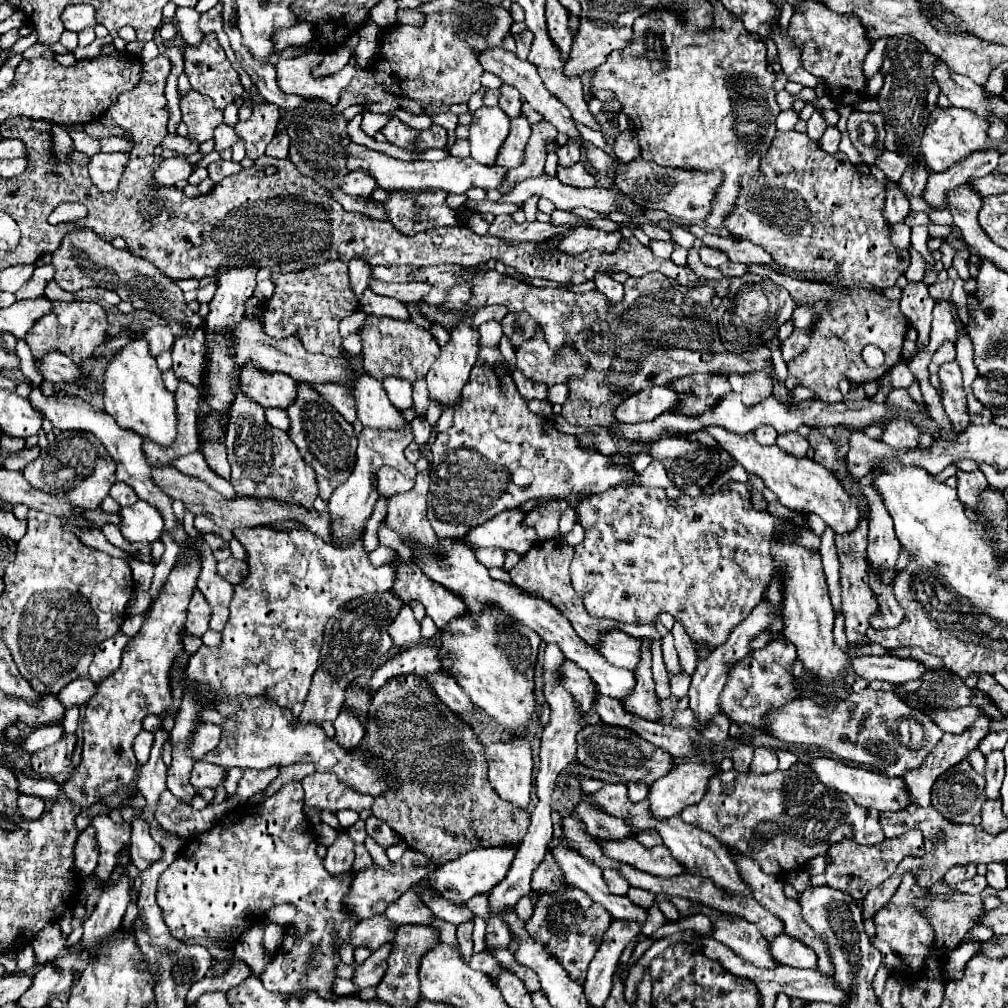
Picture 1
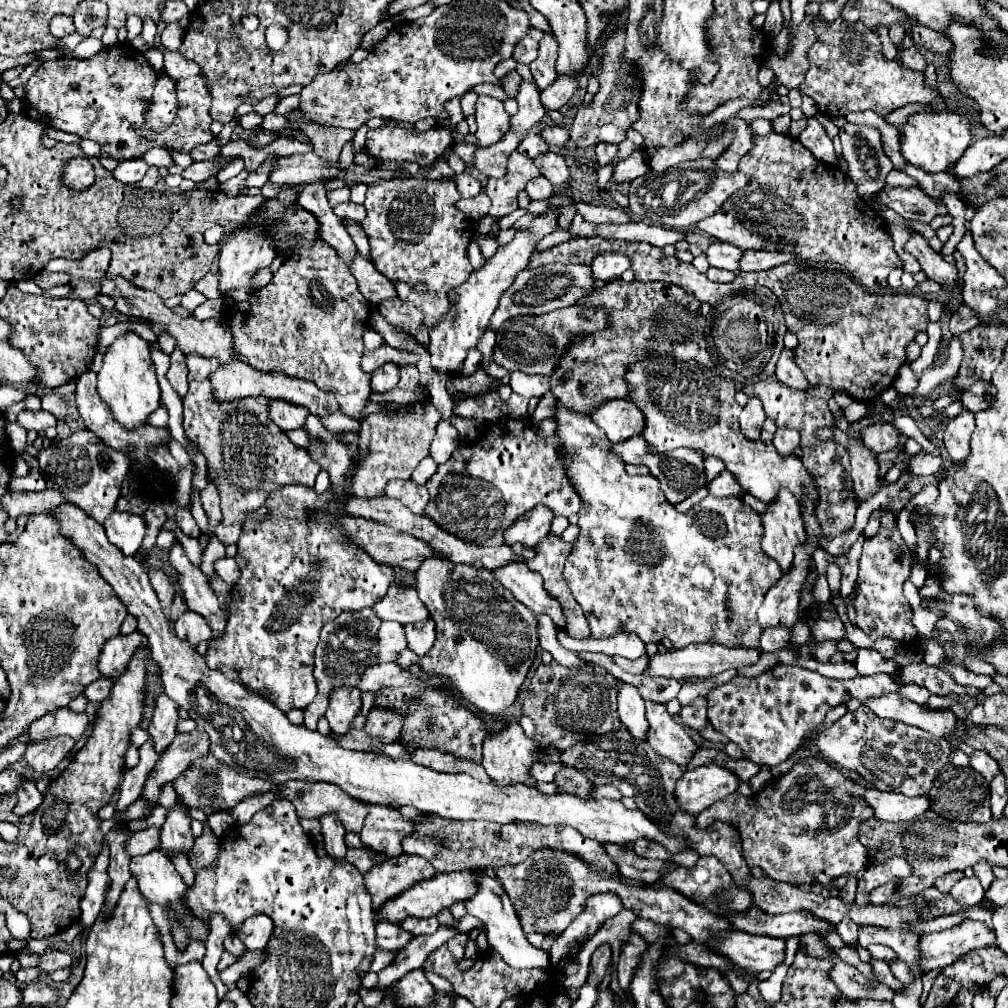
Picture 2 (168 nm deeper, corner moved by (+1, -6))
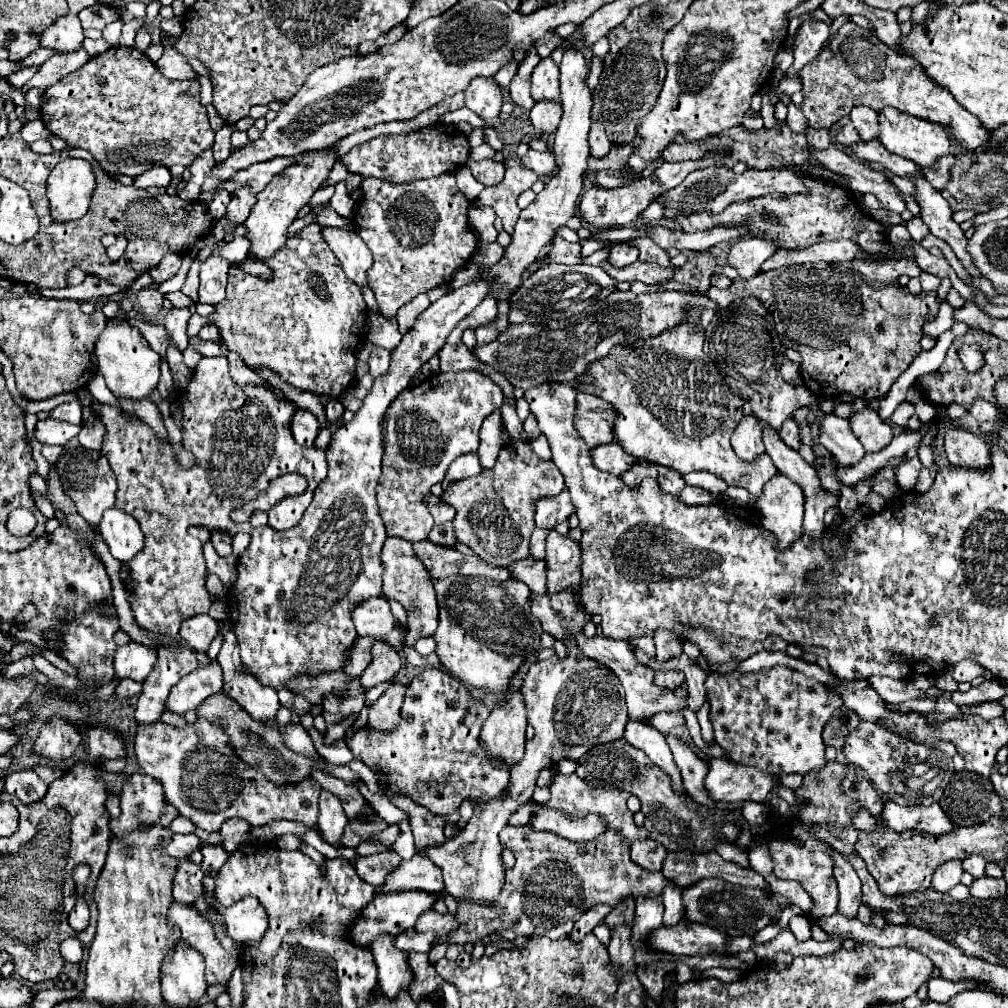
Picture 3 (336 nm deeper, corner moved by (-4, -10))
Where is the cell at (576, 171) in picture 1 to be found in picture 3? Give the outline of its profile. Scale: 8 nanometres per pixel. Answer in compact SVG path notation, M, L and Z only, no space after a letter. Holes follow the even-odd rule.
M529 150L521 158L521 164L527 166L527 168L531 168L533 172L537 172L539 176L549 176L557 168L551 152L537 152L537 150Z

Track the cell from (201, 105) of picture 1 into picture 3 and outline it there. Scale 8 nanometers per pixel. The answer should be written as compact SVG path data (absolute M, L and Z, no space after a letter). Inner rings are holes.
M111 46L107 52L93 56L85 66L61 78L41 100L41 120L57 138L65 140L69 148L83 148L93 154L101 170L107 174L141 176L151 166L189 166L199 152L213 146L215 132L209 126L207 110L199 104L197 80L169 80L157 66L137 48Z

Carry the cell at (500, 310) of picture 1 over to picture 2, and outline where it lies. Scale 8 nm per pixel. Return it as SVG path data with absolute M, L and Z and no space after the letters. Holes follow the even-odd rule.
M548 264L544 268L534 268L534 270L522 270L514 284L504 292L500 298L500 304L492 316L492 330L498 330L504 320L516 318L520 314L548 314L558 308L566 308L576 304L580 296L586 296L588 292L594 290L594 280L592 280L592 270L590 266L564 266L564 264Z

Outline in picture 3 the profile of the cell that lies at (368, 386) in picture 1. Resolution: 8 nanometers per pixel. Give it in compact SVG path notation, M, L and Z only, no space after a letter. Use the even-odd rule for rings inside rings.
M315 222L305 226L295 238L289 238L285 246L271 258L265 258L263 264L271 268L269 280L247 274L239 264L231 264L225 300L215 304L215 312L207 318L191 316L187 324L187 336L197 336L205 324L215 324L227 348L239 354L247 366L267 366L275 374L279 374L281 380L301 390L311 390L319 396L339 398L355 378L355 350L363 336L363 324L367 324L367 304L363 302L361 288L353 284L345 276L345 272L341 272L339 260L321 240L321 226Z

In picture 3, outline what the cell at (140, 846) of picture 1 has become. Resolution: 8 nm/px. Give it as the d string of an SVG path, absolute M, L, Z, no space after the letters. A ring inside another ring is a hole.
M171 904L169 910L169 924L179 926L181 938L189 942L191 948L195 948L207 964L205 980L209 986L223 986L227 990L231 974L239 962L239 958L231 952L227 952L219 940L213 934L213 928L209 922L203 920L203 916L195 908L181 908L179 904Z

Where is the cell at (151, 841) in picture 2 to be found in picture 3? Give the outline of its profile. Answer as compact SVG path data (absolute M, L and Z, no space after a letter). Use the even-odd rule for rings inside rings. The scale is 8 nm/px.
M175 834L171 844L165 846L165 852L173 858L185 858L201 848L203 848L203 842L195 834Z

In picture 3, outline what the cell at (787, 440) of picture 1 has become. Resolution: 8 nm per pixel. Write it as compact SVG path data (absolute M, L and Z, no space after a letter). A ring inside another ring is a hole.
M793 418L785 420L785 424L779 430L779 436L781 436L781 440L787 446L791 446L793 450L799 450L799 446L801 446L801 440L799 440L799 424Z

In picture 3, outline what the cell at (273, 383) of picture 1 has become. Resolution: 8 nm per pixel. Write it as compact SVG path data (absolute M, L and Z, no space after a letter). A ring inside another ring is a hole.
M297 410L297 416L293 418L293 424L291 424L291 432L297 444L305 448L313 448L315 438L319 434L319 422L309 410Z

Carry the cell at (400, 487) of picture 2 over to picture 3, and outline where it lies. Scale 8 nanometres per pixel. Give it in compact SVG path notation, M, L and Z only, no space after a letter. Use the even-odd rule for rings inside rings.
M433 494L427 496L425 504L429 504L429 512L433 514L433 518L435 518L437 524L445 524L445 522L449 522L449 520L455 518L455 508L451 504L443 502L441 498L433 496Z

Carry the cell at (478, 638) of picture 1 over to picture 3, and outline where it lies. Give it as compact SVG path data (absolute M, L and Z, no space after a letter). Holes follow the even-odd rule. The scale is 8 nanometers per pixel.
M461 576L461 580L435 580L435 592L439 602L439 626L433 634L437 644L435 654L439 656L441 664L447 668L447 674L471 688L487 688L495 694L505 694L511 676L523 664L523 660L531 654L539 652L539 636L541 624L531 614L527 598L529 588L517 580L485 580L481 576Z

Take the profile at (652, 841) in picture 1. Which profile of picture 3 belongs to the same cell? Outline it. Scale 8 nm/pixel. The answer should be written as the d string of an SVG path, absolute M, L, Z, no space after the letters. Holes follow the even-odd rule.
M651 838L637 840L637 842L631 844L631 860L637 866L649 870L649 872L659 872L661 870L663 860L665 860L665 852L667 850Z

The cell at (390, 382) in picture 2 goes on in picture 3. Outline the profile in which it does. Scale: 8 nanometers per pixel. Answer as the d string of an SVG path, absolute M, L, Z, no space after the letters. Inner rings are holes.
M375 346L371 350L371 356L369 356L369 366L371 366L371 376L377 378L377 376L383 376L389 368L389 360L391 360L391 354L385 350L385 348L379 348Z

